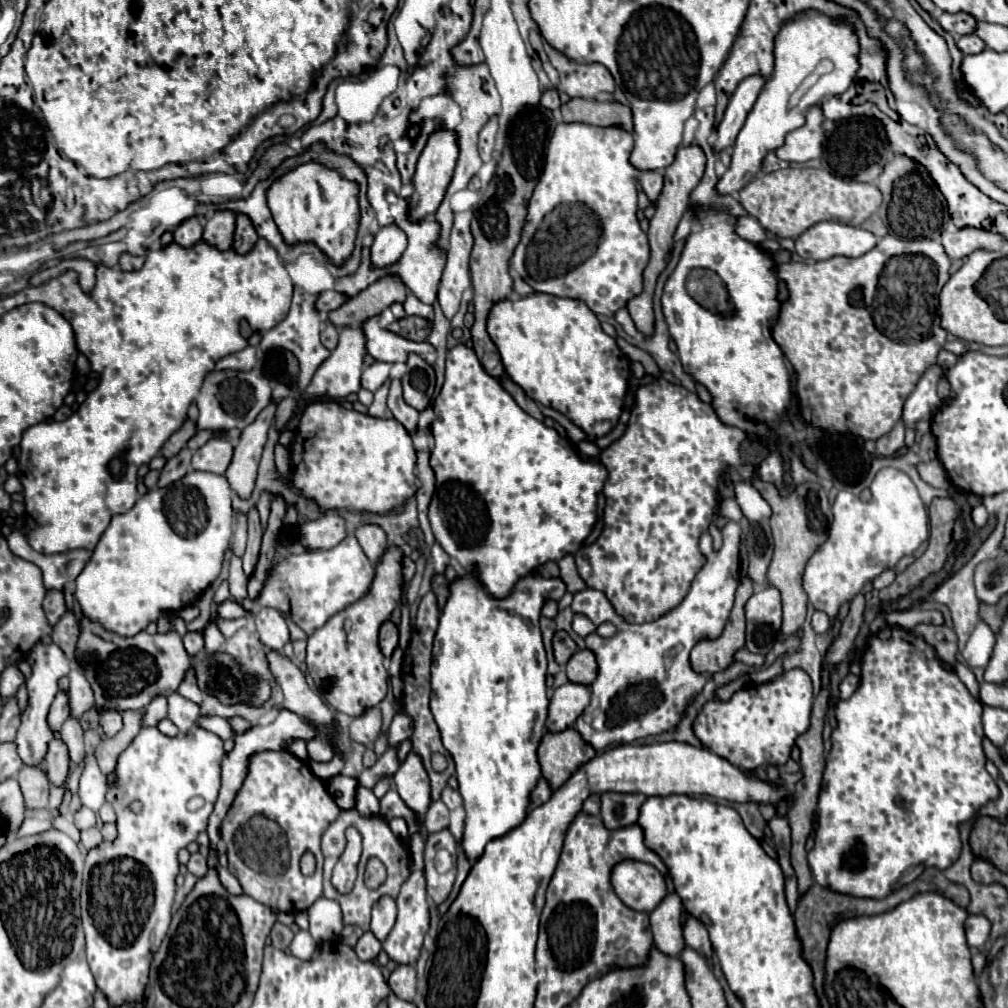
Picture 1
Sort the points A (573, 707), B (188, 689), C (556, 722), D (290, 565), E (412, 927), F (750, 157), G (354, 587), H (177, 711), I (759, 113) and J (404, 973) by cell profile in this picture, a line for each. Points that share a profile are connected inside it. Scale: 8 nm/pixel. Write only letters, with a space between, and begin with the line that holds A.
A C
B
D G
E
F I
H
J

